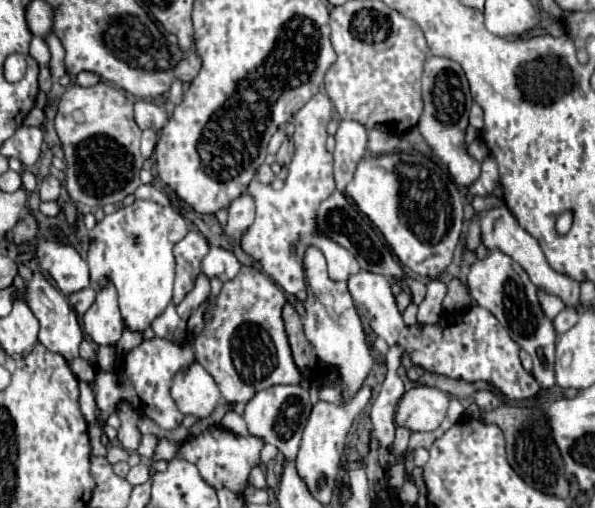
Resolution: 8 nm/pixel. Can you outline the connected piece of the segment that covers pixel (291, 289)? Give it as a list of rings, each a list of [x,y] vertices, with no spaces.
[[[325,92],[315,94],[293,116],[295,134],[291,138],[295,144],[295,154],[291,164],[287,166],[285,186],[281,190],[273,190],[269,184],[261,184],[259,180],[253,180],[245,190],[245,194],[249,194],[255,200],[257,216],[253,226],[243,234],[241,248],[261,264],[261,270],[267,276],[271,276],[275,284],[283,288],[283,292],[295,296],[299,302],[305,302],[305,294],[307,294],[305,270],[301,258],[309,246],[317,246],[325,254],[331,280],[347,280],[351,274],[359,272],[357,260],[353,258],[353,254],[349,254],[349,250],[341,248],[329,238],[315,236],[317,206],[335,190],[333,156],[325,150],[327,126],[331,118],[333,118],[333,104],[329,102],[329,96]]]

